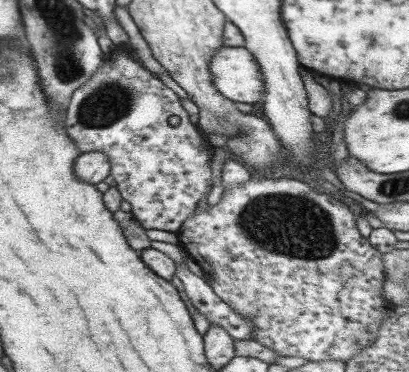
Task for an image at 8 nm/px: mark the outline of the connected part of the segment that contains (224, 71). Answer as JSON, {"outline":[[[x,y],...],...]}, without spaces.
{"outline":[[[221,47],[213,55],[209,72],[216,89],[229,100],[253,105],[264,98],[264,76],[248,49]]]}

